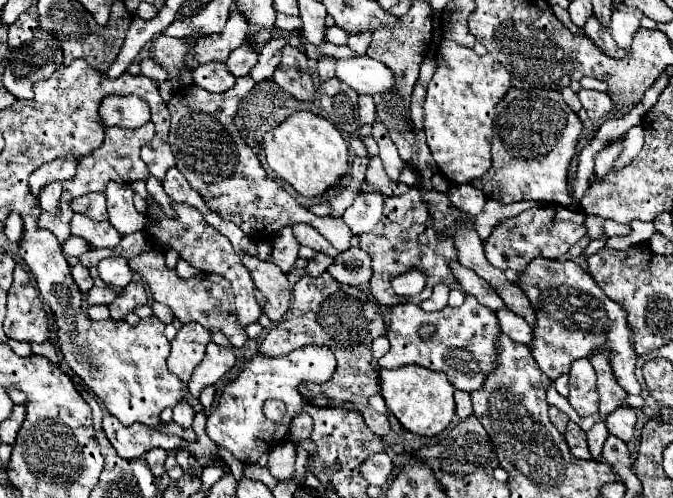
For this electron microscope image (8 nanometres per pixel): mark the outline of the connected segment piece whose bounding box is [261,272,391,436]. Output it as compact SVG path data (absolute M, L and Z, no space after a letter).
M327 272L313 278L303 276L293 288L293 306L287 320L269 330L261 344L261 354L283 356L301 346L327 346L337 358L337 370L329 382L323 384L301 384L299 392L313 406L341 406L345 400L353 402L365 418L365 424L377 434L385 436L389 420L383 414L377 414L369 406L369 398L379 392L379 378L371 366L371 344L375 338L385 334L385 320L381 316L381 306L363 296L361 290L347 284L339 284Z

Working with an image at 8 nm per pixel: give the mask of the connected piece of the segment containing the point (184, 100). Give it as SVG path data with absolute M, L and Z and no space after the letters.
M241 76L231 90L221 94L211 94L195 84L181 86L173 94L173 98L167 102L167 108L171 112L169 144L177 170L181 170L189 184L207 200L209 208L217 210L223 218L227 212L233 212L231 220L247 235L260 234L263 240L270 240L281 230L281 226L303 222L319 230L319 234L323 234L339 252L347 250L353 236L349 226L341 218L321 218L297 204L295 198L287 194L281 184L277 184L277 180L267 176L259 158L245 144L241 134L231 130L239 100L243 100L253 90L253 86L255 80L251 76Z

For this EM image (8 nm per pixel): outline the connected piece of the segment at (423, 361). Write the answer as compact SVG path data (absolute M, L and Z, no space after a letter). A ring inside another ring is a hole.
M467 296L463 306L445 306L439 312L425 312L417 304L397 304L391 308L391 320L385 336L391 342L391 350L379 360L379 368L419 364L429 370L445 372L457 390L475 392L483 386L489 370L497 366L497 338L501 336L501 328L495 312L479 304L477 298ZM425 322L433 322L437 326L437 332L429 340L417 336L417 328Z

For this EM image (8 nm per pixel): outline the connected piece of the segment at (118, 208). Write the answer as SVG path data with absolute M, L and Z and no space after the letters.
M109 182L109 186L105 186L105 196L109 222L119 234L127 236L145 230L145 214L137 212L133 206L131 186L121 186L121 182Z

